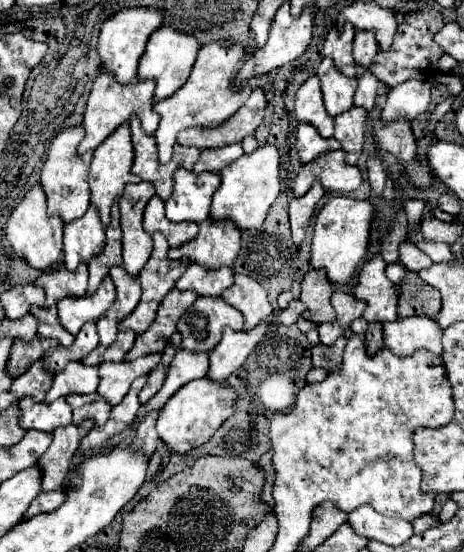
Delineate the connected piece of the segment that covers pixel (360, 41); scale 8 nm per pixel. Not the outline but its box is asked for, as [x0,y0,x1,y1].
[354,30,378,66]

